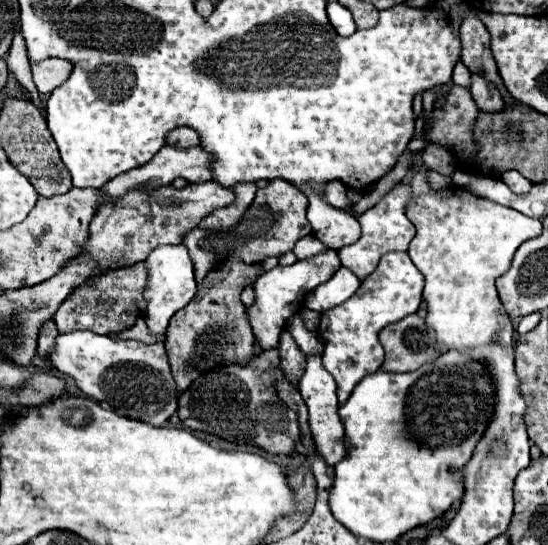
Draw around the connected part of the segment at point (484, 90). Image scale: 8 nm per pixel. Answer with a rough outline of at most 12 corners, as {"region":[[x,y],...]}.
{"region":[[471,74],[471,94],[483,112],[505,108],[501,92],[483,74]]}

